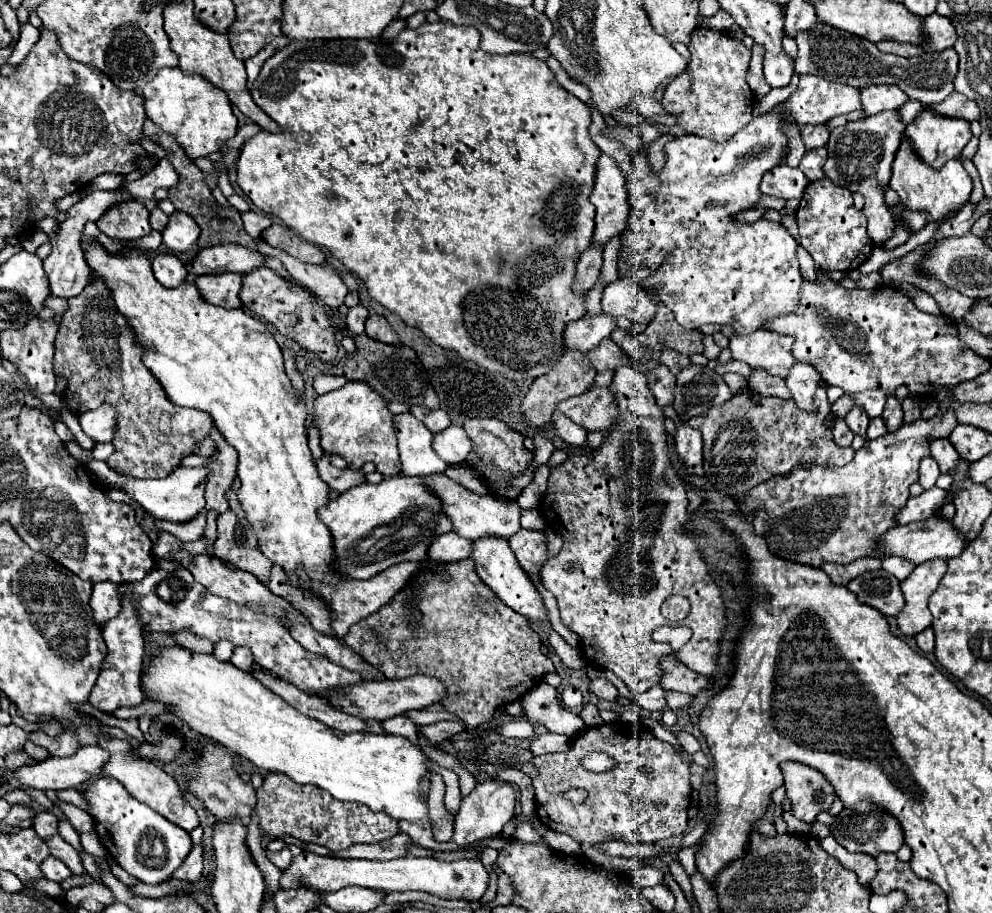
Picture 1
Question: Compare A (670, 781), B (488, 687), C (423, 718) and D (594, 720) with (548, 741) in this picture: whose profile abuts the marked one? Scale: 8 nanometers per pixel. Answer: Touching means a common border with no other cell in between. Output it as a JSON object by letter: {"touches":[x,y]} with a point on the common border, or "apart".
{"A":{"touches":[555,752]},"B":"apart","C":"apart","D":"apart"}

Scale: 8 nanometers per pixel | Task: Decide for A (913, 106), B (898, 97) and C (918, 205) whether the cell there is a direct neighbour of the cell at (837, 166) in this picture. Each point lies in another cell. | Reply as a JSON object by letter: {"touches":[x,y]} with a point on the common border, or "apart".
{"A":{"touches":[901,117]},"B":{"touches":[882,111]},"C":{"touches":[894,160]}}

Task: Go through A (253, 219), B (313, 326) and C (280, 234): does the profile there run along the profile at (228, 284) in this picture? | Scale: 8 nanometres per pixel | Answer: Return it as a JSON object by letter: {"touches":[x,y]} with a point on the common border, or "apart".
{"A":"apart","B":{"touches":[239,291]},"C":"apart"}

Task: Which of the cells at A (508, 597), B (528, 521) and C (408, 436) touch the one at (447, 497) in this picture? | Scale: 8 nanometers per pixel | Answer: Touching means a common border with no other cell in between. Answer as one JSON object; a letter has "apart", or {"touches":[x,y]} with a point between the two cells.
{"A":{"touches":[491,534]},"B":{"touches":[520,518]},"C":{"touches":[433,473]}}

